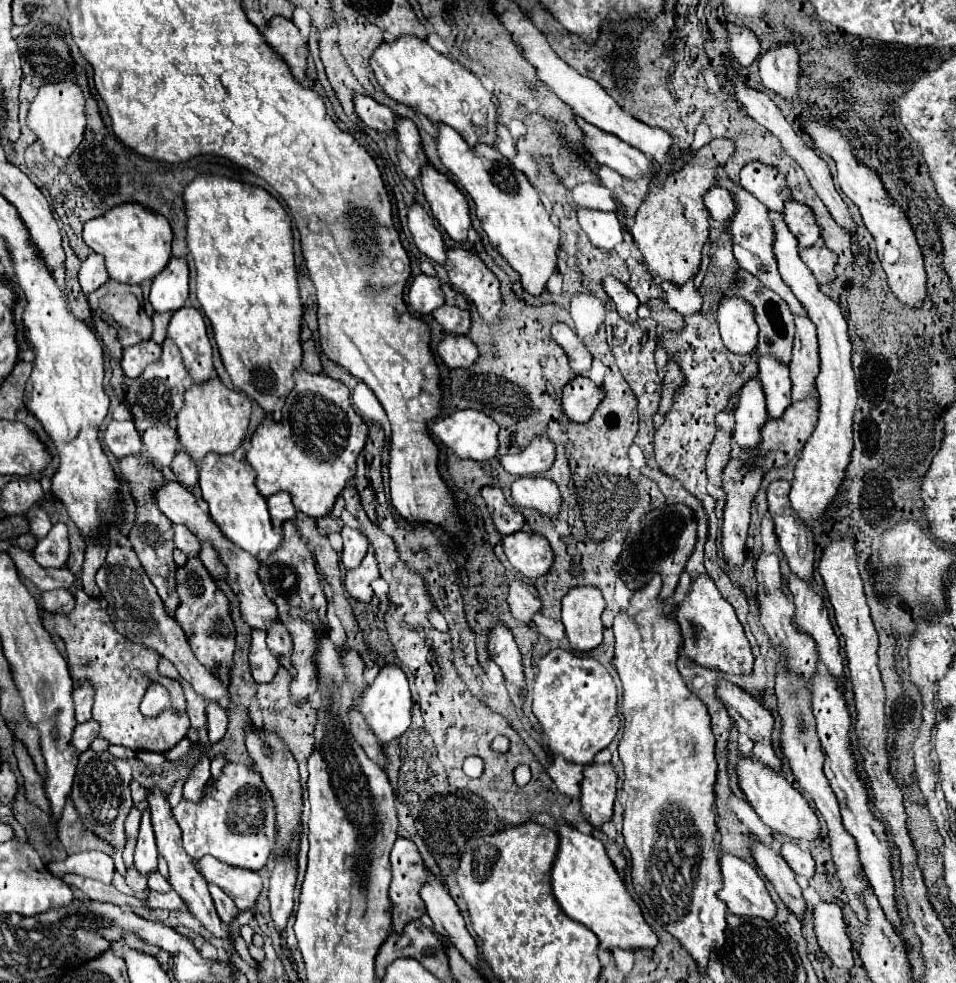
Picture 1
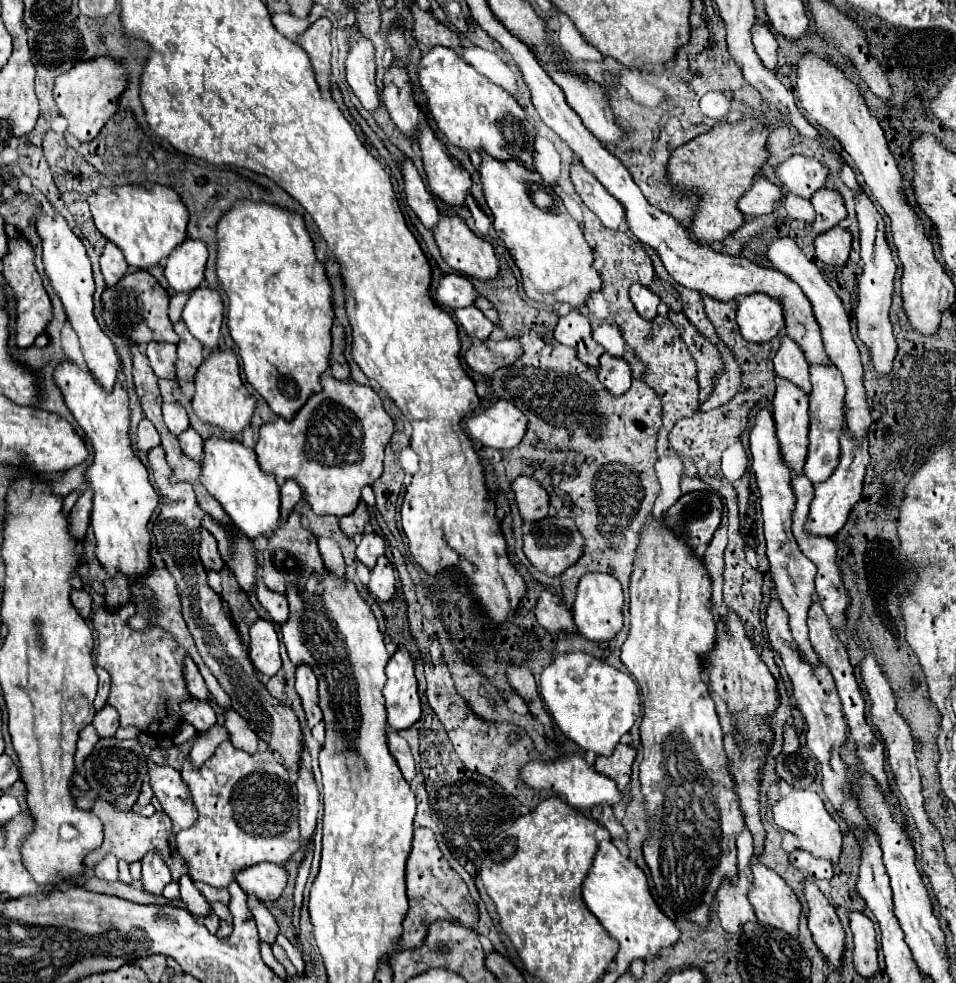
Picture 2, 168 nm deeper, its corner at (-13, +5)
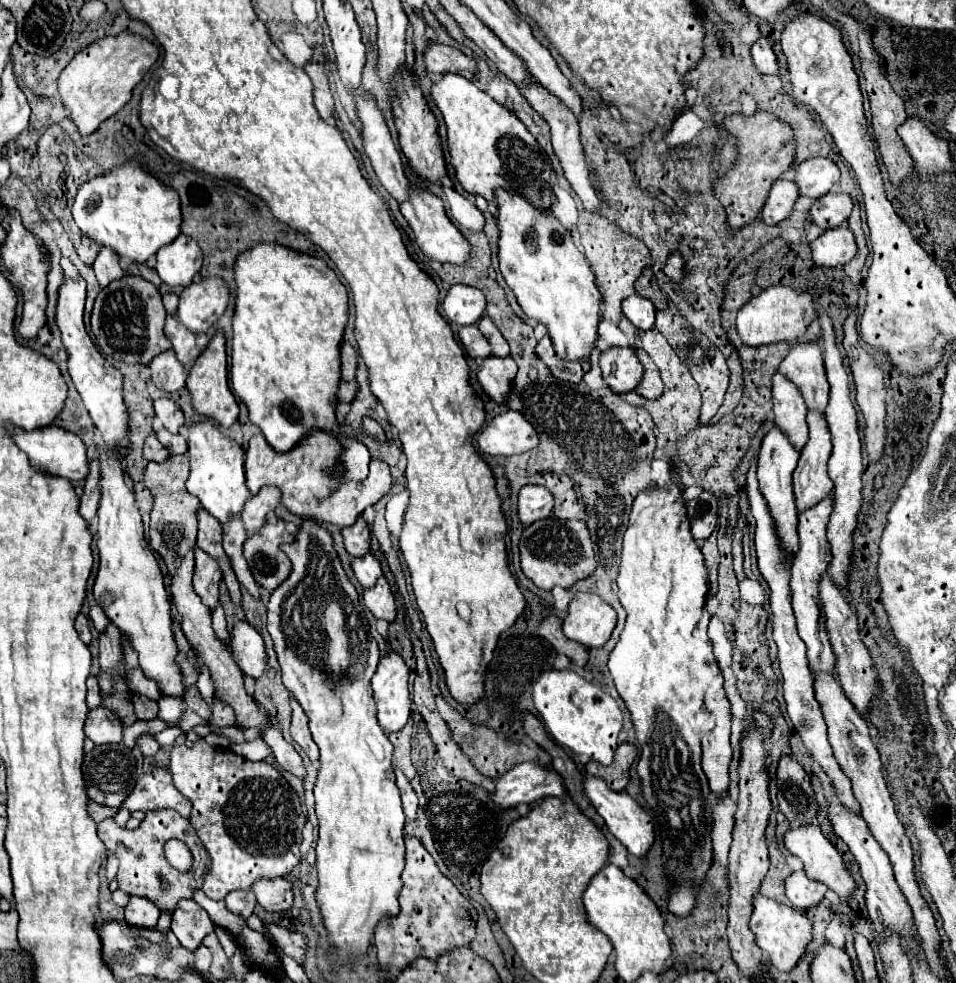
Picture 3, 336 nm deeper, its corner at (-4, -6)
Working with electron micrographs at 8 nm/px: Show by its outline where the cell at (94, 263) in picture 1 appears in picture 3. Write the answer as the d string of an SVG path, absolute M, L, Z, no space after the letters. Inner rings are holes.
M103 247L93 263L93 269L95 269L95 275L97 275L97 281L101 287L107 287L111 281L115 279L121 279L125 275L125 271L121 269L119 265L119 255L109 249L109 247Z

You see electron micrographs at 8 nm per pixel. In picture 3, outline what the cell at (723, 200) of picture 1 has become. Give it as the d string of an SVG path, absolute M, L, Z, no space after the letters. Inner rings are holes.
M777 179L773 183L769 199L761 211L763 221L767 225L775 225L775 223L781 223L783 219L787 219L793 213L797 197L799 197L799 189L797 189L795 181Z

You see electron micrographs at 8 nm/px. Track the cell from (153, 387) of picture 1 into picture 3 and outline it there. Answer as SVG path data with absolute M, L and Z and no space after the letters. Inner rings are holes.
M167 315L165 335L173 343L173 349L177 353L177 359L181 363L185 363L185 367L189 369L191 363L195 363L195 359L201 355L201 351L199 351L199 347L195 343L195 333L189 331L187 327L183 327L179 323L177 315Z

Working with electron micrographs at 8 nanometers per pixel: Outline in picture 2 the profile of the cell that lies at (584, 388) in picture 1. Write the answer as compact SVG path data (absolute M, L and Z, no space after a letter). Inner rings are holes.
M604 354L600 358L598 380L612 396L622 396L630 388L632 372L630 372L630 366L626 364L626 360L618 360L618 358Z

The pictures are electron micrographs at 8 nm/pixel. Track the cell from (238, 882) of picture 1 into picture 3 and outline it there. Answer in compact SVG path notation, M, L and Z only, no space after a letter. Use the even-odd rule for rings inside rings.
M259 879L255 883L255 895L267 911L287 911L293 907L293 883L289 879Z

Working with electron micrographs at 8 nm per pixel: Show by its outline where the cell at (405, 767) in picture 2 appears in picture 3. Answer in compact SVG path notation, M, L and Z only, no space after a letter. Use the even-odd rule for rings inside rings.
M395 769L395 775L397 775L397 787L401 791L401 799L403 799L403 811L407 815L407 821L413 821L417 819L417 795L411 783L405 779L405 775L399 769Z

